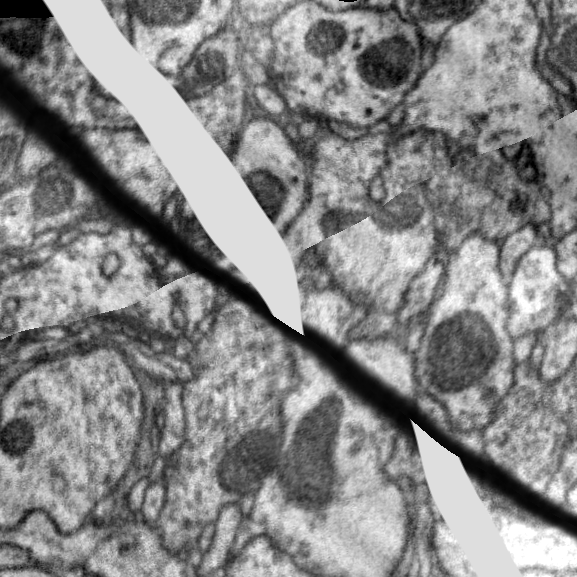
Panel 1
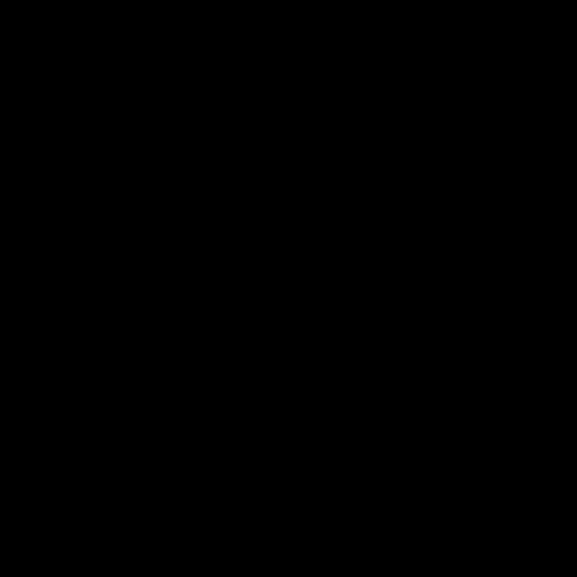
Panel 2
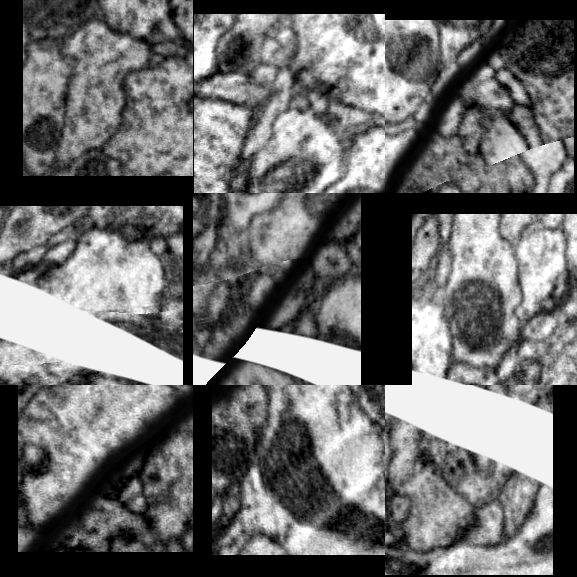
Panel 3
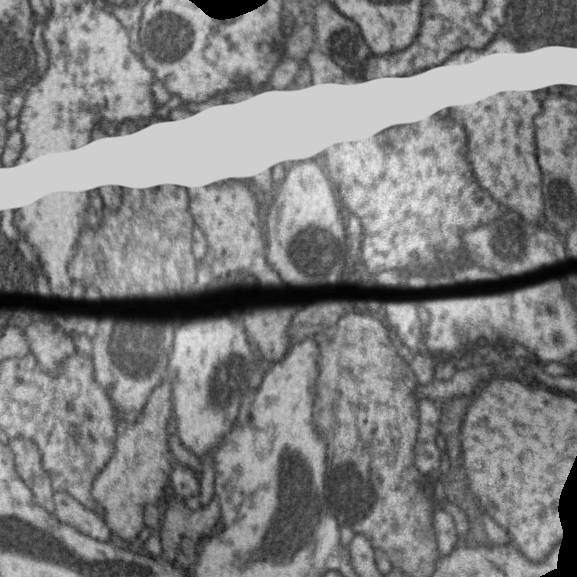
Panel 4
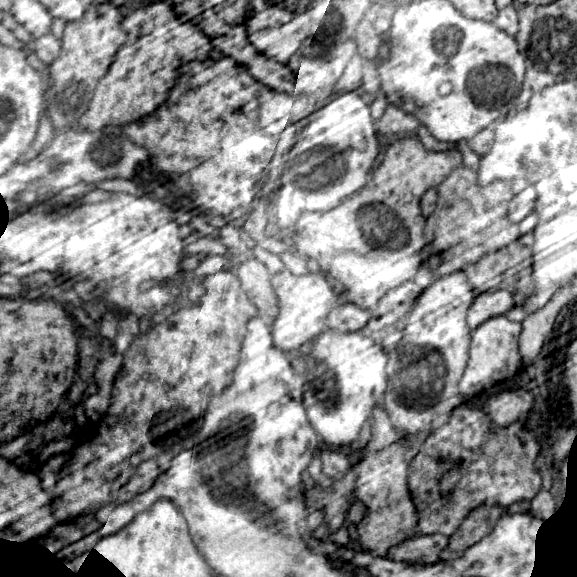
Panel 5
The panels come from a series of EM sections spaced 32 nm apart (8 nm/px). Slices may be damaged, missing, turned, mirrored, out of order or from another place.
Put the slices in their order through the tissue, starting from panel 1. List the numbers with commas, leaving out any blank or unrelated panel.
1, 4, 5, 3

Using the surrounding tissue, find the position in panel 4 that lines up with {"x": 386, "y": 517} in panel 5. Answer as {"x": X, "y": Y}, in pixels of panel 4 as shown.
{"x": 120, "y": 502}

